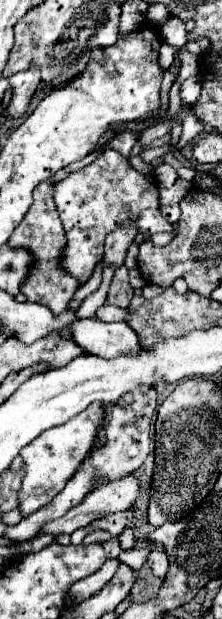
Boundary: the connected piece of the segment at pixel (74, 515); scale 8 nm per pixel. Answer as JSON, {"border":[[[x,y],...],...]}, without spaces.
{"border":[[[126,475],[114,483],[96,487],[84,499],[84,503],[80,503],[78,507],[72,507],[64,517],[46,523],[40,533],[72,535],[76,529],[82,529],[100,517],[106,517],[114,511],[130,509],[136,497],[138,497],[138,481],[132,475]]]}

